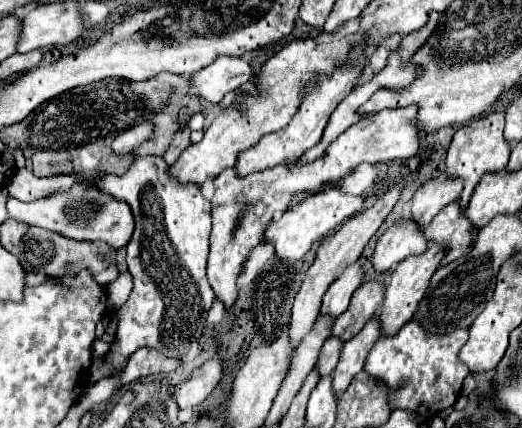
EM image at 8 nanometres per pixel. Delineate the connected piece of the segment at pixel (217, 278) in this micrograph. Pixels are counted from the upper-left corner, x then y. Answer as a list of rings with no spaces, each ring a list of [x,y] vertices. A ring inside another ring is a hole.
[[[415,107],[405,109],[383,109],[379,113],[361,117],[359,123],[353,123],[343,131],[321,157],[315,161],[303,163],[293,159],[291,163],[281,163],[273,169],[255,171],[245,177],[237,173],[235,167],[221,171],[215,177],[215,195],[211,199],[213,207],[213,231],[209,237],[209,263],[207,279],[225,309],[229,309],[237,299],[237,277],[243,269],[243,261],[249,251],[261,243],[263,227],[277,215],[287,209],[289,199],[297,191],[319,191],[327,183],[337,183],[359,163],[385,163],[389,159],[409,159],[417,153],[417,133],[419,129],[413,123]]]

